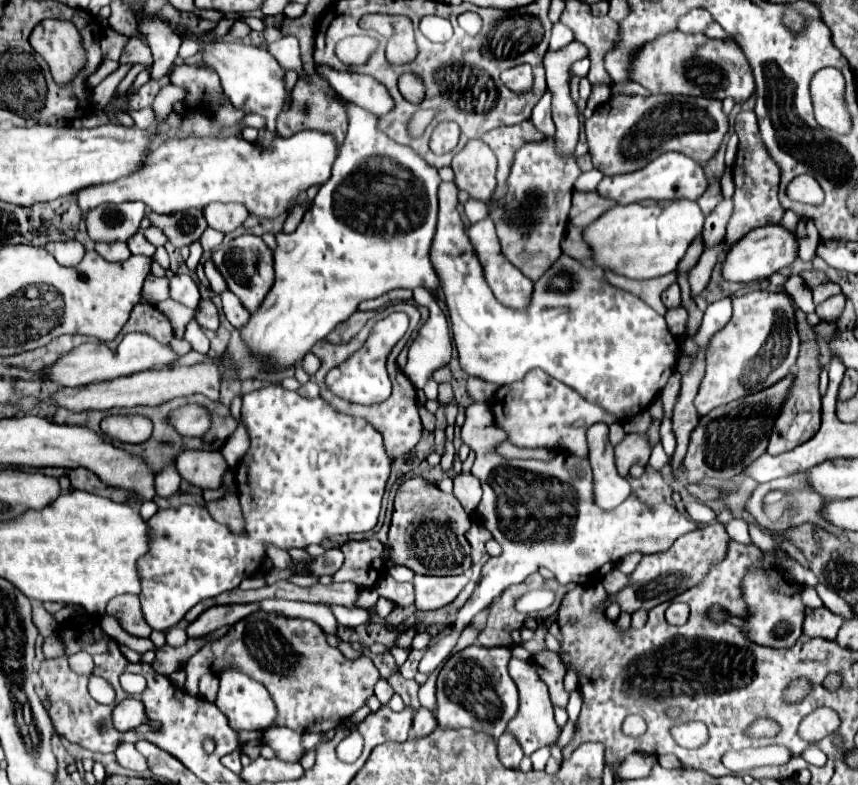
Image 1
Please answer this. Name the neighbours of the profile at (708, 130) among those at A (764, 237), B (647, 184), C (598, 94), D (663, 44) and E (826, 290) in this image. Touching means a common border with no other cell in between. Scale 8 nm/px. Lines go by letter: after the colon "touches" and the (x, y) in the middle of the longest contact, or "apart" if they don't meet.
A: apart
B: touches (656, 157)
C: touches (603, 103)
D: touches (687, 95)
E: apart

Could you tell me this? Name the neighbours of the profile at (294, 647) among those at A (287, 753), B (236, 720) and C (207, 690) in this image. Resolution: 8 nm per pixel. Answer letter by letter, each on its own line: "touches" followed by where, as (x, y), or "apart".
A: touches (288, 728)
B: touches (260, 683)
C: touches (202, 676)

